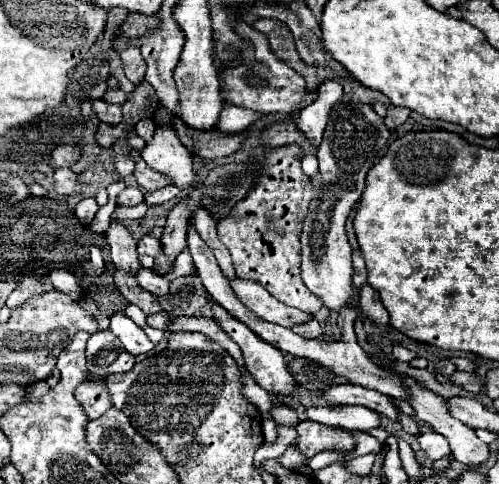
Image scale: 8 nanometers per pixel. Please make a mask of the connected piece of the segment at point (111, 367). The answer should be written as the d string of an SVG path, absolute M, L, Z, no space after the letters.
M110 330L96 332L90 336L86 346L86 360L88 372L98 376L128 372L136 364L136 358L126 354L122 344L118 344L118 338Z

